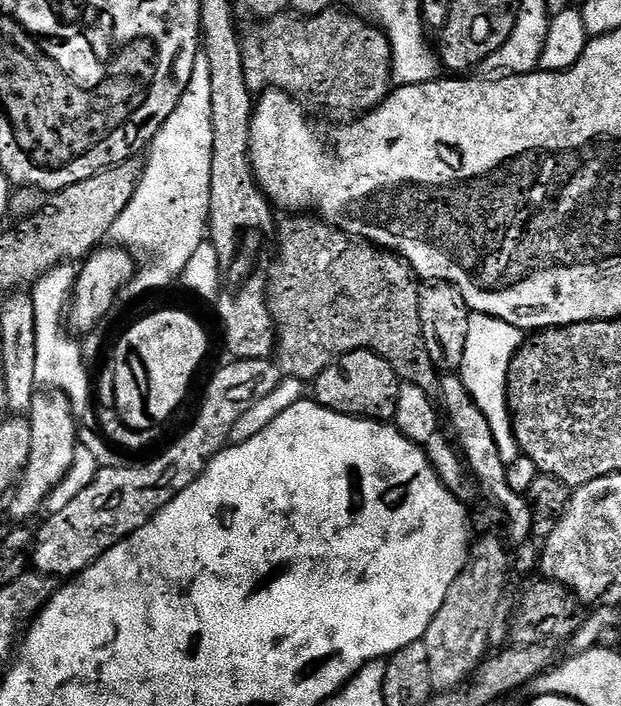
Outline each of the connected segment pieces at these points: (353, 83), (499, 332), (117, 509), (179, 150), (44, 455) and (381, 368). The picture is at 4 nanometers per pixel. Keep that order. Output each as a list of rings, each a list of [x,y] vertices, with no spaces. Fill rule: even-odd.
[[[329,10],[317,16],[281,14],[253,23],[253,28],[248,33],[243,33],[240,42],[242,66],[248,89],[253,94],[273,88],[299,94],[301,97],[313,96],[318,103],[325,104],[336,112],[367,114],[379,106],[393,87],[392,47],[388,35],[376,27],[375,23],[369,22],[359,14],[353,14],[348,10],[336,11]]]
[[[483,314],[470,315],[470,334],[466,334],[462,378],[478,410],[486,414],[490,430],[494,430],[494,442],[498,446],[498,454],[502,454],[502,462],[507,465],[514,463],[521,455],[520,445],[517,444],[516,435],[512,432],[512,414],[508,410],[508,371],[517,350],[525,340],[525,333],[519,328],[510,326],[510,322],[502,322],[498,318]]]
[[[233,359],[228,363],[232,364],[218,369],[213,374],[212,381],[204,392],[204,405],[201,406],[196,421],[161,456],[156,456],[145,464],[124,464],[121,468],[101,467],[94,482],[90,482],[90,486],[86,486],[86,490],[82,490],[82,494],[78,494],[74,502],[70,502],[60,512],[51,513],[47,517],[49,520],[40,529],[35,529],[30,553],[30,564],[35,571],[49,578],[71,578],[77,572],[86,571],[98,557],[106,554],[106,550],[110,550],[115,544],[146,526],[146,522],[150,522],[154,514],[161,512],[175,496],[186,490],[186,486],[190,486],[204,473],[209,462],[219,452],[224,451],[230,438],[230,430],[234,430],[234,422],[238,422],[238,418],[242,418],[245,410],[250,410],[250,406],[254,406],[258,398],[266,398],[266,394],[270,394],[270,390],[274,390],[274,386],[278,386],[282,379],[279,364],[271,359]]]
[[[197,59],[194,74],[190,74],[190,82],[178,102],[174,106],[174,114],[166,118],[166,122],[152,139],[144,160],[144,173],[140,176],[138,190],[134,198],[130,198],[130,206],[118,214],[118,222],[114,222],[110,233],[117,245],[131,250],[133,253],[145,252],[152,256],[148,265],[141,267],[126,285],[126,292],[136,296],[139,292],[152,292],[155,288],[168,288],[179,281],[186,270],[186,262],[194,256],[200,244],[205,243],[210,210],[210,162],[214,150],[214,126],[210,126],[210,66],[208,61]]]
[[[55,390],[37,391],[30,409],[32,422],[32,441],[30,442],[30,458],[28,466],[20,475],[20,481],[10,493],[7,501],[8,512],[13,521],[28,522],[39,508],[43,509],[48,503],[48,496],[58,486],[74,460],[78,447],[76,441],[77,417],[72,413],[72,404],[63,392]],[[12,500],[12,501],[11,501]]]
[[[359,348],[356,352],[338,358],[330,366],[326,366],[322,374],[316,376],[314,399],[323,408],[340,412],[343,416],[392,422],[396,419],[401,383],[400,377],[390,366],[390,362],[386,362],[386,358]]]

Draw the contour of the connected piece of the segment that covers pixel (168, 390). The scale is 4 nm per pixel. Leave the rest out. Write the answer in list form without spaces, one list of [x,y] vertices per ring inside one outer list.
[[[152,312],[131,327],[132,340],[136,340],[136,348],[140,348],[140,356],[148,360],[148,372],[152,372],[152,412],[156,416],[169,412],[175,417],[208,352],[208,336],[188,312]]]

